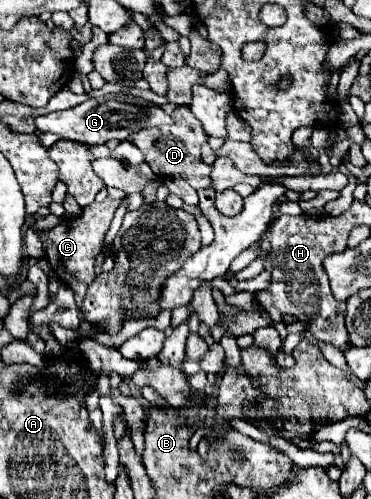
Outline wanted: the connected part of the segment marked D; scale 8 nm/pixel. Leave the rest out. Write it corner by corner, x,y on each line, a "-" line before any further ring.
187,104
177,106
171,112
171,118
173,118
173,124
169,126
167,134
163,134
163,130
159,130
159,128
143,128
139,132
133,132
129,136
129,142
133,142
145,154
145,162
151,166
151,170
157,176
163,176
163,178
181,176
195,190
209,188
211,186
209,174
211,174
213,166
205,164
201,160
201,146
207,144
207,140
209,140
207,132
201,128
201,122
193,116
193,112
189,110

